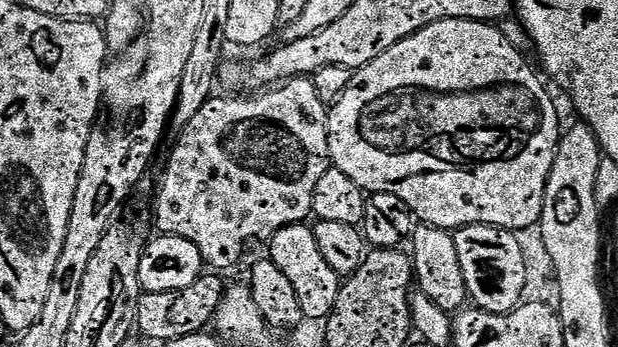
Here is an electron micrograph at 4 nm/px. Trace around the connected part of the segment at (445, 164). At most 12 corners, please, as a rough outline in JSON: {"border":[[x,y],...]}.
{"border":[[492,23],[356,71],[334,169],[452,232],[538,227],[563,127]]}

